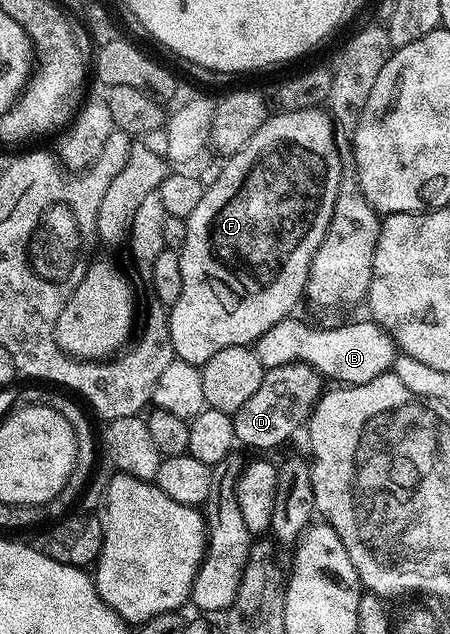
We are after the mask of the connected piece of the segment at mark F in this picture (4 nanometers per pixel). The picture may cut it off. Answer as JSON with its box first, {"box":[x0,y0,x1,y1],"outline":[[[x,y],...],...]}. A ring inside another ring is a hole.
{"box":[169,107,341,366],"outline":[[[324,107],[308,108],[307,110],[295,110],[294,112],[288,110],[281,110],[277,113],[270,115],[269,119],[263,122],[263,126],[259,127],[249,142],[237,153],[230,155],[225,165],[221,168],[221,173],[214,178],[213,181],[208,181],[203,198],[199,198],[199,206],[195,206],[195,210],[191,210],[191,214],[186,219],[187,236],[186,241],[183,242],[180,248],[181,265],[183,266],[183,291],[179,293],[179,302],[175,302],[169,308],[169,325],[171,326],[171,346],[173,347],[173,355],[176,359],[183,362],[191,362],[198,366],[207,362],[207,358],[211,358],[211,354],[215,354],[219,350],[223,350],[227,346],[249,346],[258,340],[263,334],[267,334],[267,330],[271,330],[271,326],[275,326],[275,322],[286,319],[290,315],[289,312],[296,306],[300,300],[305,296],[305,283],[309,280],[309,267],[315,258],[315,252],[319,250],[319,246],[323,242],[323,238],[327,234],[327,226],[331,226],[331,216],[335,210],[335,200],[339,194],[339,182],[341,181],[341,159],[339,158],[339,150],[335,142],[335,134],[333,133],[333,118],[329,115]]]}

